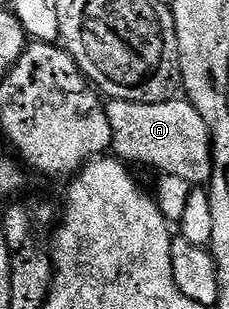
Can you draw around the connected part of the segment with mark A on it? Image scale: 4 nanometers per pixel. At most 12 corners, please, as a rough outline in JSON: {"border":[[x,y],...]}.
{"border":[[185,99],[106,102],[116,158],[192,187],[211,136]]}

